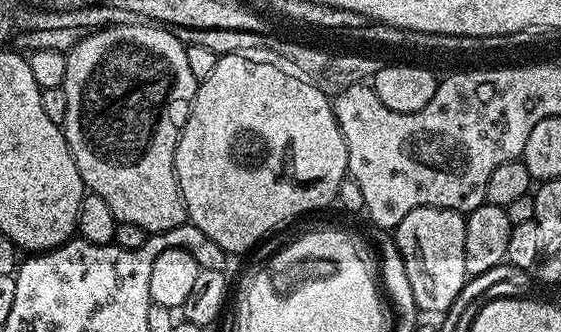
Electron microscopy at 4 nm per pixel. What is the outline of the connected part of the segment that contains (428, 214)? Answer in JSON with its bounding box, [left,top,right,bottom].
[393,208,469,315]

